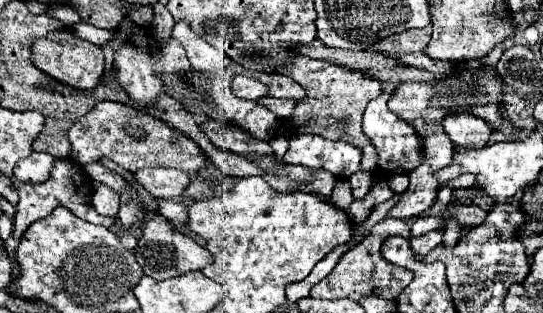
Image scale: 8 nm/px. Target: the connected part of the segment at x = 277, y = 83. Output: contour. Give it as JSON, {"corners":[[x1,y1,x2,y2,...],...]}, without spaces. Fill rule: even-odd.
{"corners":[[272,73,272,81,268,79,262,79,268,83,268,95,270,97,286,97,286,99,302,99,304,97,304,91,300,89,298,83,294,83,294,79,286,77,286,75,278,75,278,73]]}

